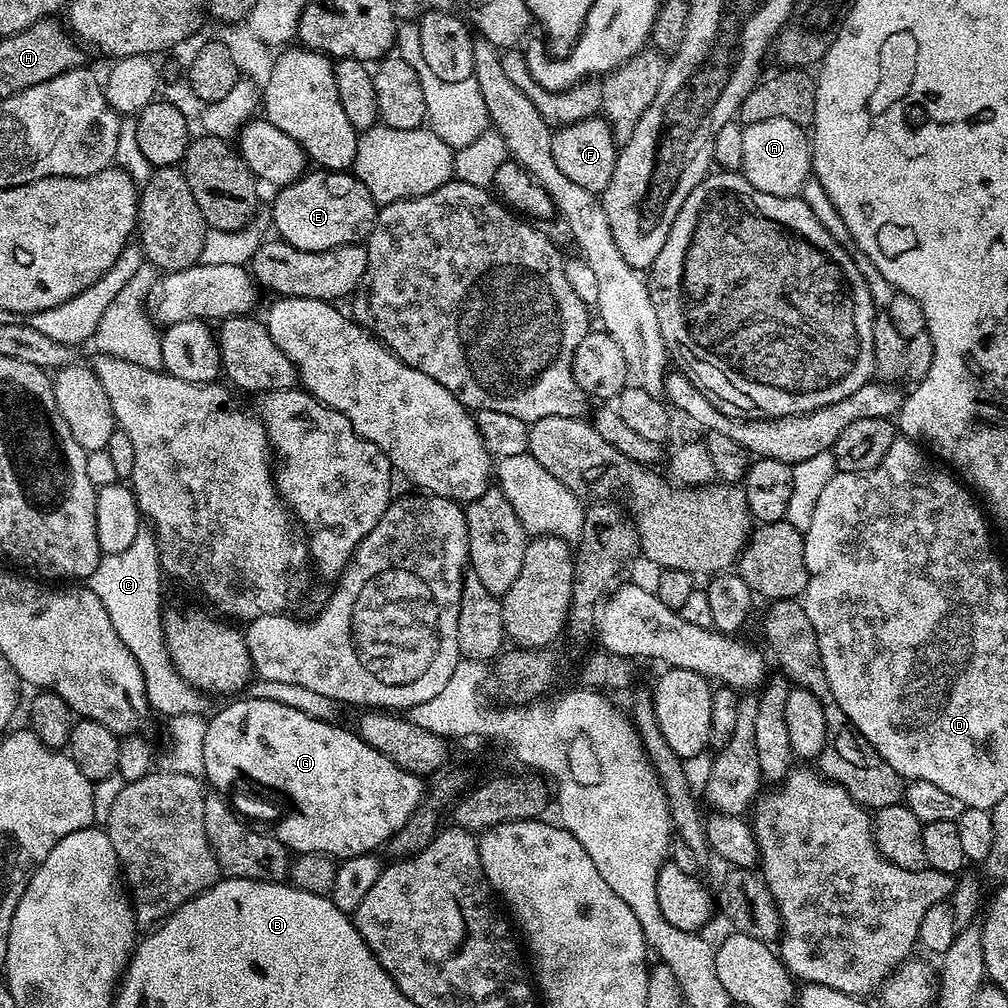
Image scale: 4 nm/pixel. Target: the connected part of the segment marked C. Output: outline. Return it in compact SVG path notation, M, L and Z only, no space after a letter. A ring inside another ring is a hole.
M141 530L138 538L134 538L129 548L122 550L122 554L101 555L98 566L94 574L89 576L86 584L92 589L94 594L106 606L106 614L110 614L110 622L114 625L114 630L118 638L122 638L122 646L134 654L134 662L138 662L138 670L142 670L142 678L146 686L148 695L148 707L153 713L161 712L165 718L181 716L182 714L204 714L207 713L209 697L201 692L176 668L176 663L172 661L172 656L168 652L168 646L164 643L164 613L166 604L160 601L160 551L156 548L156 538L151 531Z

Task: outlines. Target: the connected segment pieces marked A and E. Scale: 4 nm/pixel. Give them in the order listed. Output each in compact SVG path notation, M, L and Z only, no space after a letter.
M770 118L767 122L754 122L744 125L742 166L740 172L762 194L774 194L778 198L800 196L808 186L812 172L812 146L810 136L801 125L790 122L790 118Z
M308 170L300 179L287 184L275 194L276 201L272 204L272 216L270 215L271 227L274 232L276 228L275 235L279 239L298 250L321 252L347 244L359 244L367 241L368 235L372 233L378 206L374 198L370 198L370 190L366 190L366 186L362 186L362 182L351 171Z

